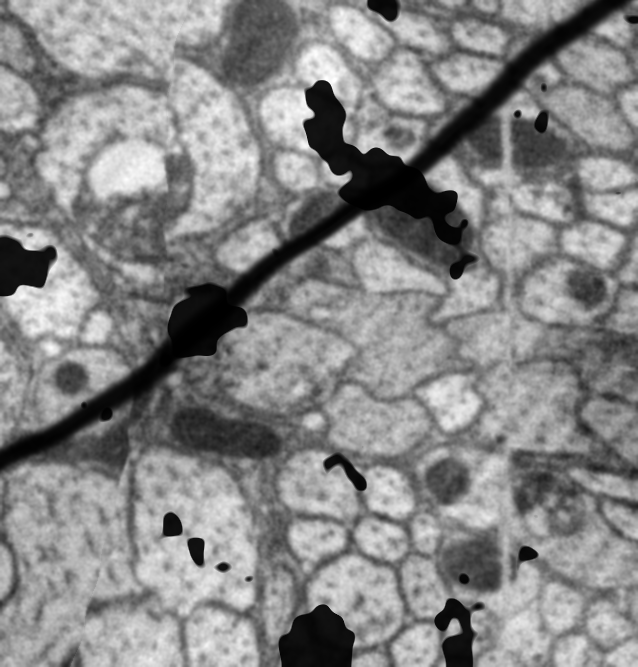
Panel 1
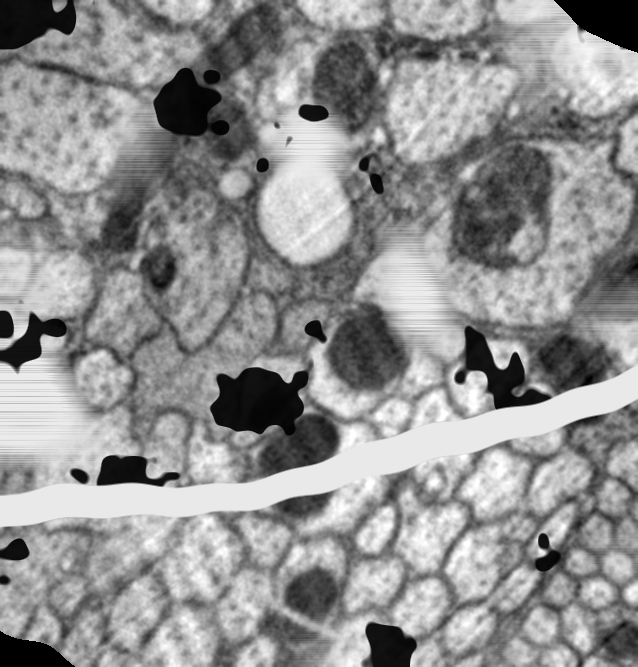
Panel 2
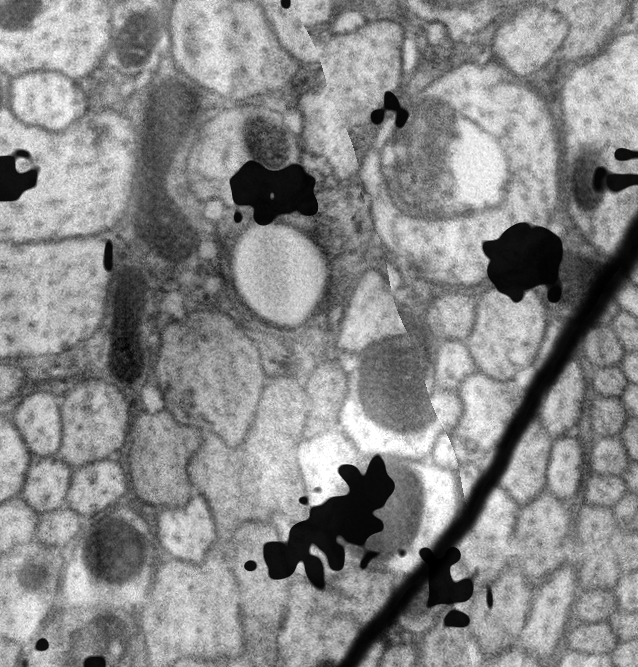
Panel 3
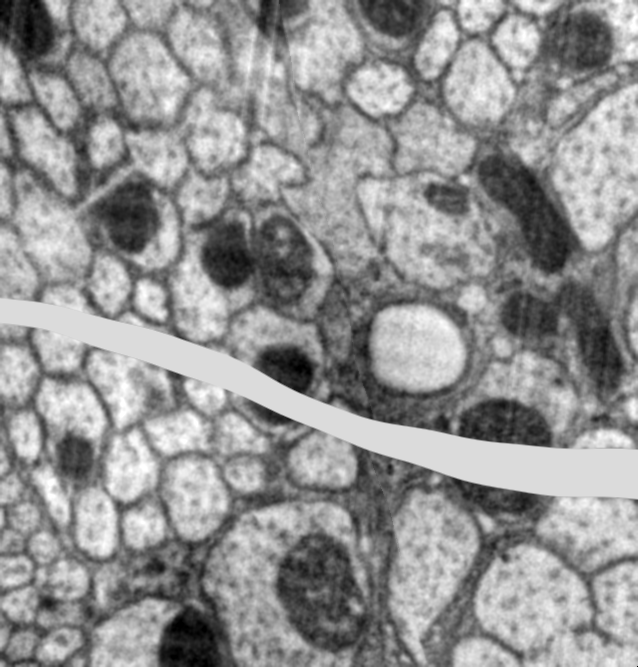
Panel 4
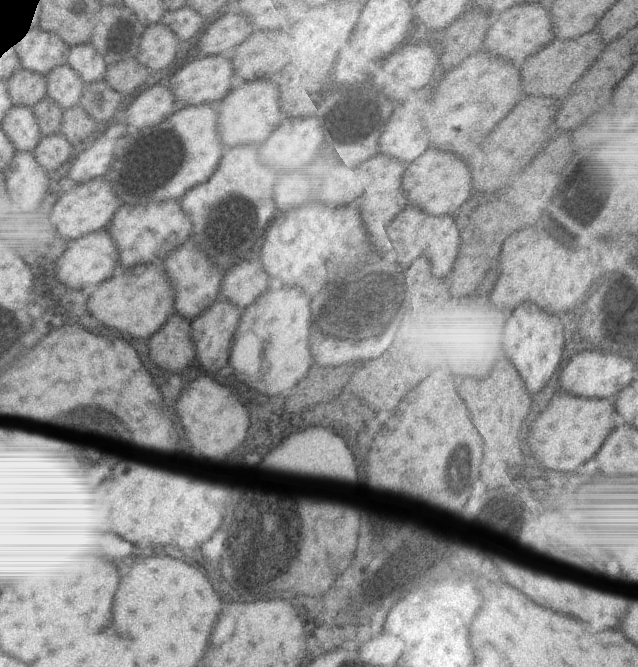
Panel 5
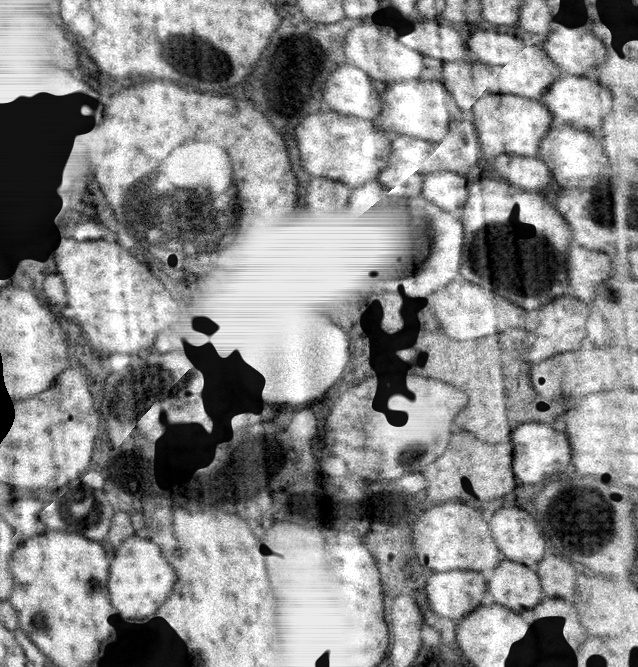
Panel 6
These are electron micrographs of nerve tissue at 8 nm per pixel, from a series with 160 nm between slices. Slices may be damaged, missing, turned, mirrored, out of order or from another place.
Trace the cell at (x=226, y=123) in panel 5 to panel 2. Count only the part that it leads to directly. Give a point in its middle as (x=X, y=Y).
(x=423, y=604)

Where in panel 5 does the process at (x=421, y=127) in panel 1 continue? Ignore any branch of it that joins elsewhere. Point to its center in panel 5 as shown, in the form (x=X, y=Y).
(x=197, y=280)

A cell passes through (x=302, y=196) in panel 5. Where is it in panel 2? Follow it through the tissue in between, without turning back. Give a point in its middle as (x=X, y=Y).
(x=373, y=535)

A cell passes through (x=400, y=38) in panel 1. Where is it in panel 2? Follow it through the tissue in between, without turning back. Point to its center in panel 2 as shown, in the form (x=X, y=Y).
(x=552, y=531)

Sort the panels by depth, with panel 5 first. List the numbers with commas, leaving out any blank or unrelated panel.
5, 4, 2, 6, 3, 1

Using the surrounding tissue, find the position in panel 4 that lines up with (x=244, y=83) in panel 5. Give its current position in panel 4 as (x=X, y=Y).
(x=38, y=354)

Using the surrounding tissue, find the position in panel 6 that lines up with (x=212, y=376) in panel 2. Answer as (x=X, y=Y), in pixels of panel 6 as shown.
(x=473, y=368)

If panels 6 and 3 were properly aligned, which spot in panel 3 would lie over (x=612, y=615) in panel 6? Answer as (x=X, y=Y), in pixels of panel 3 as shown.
(x=15, y=589)

